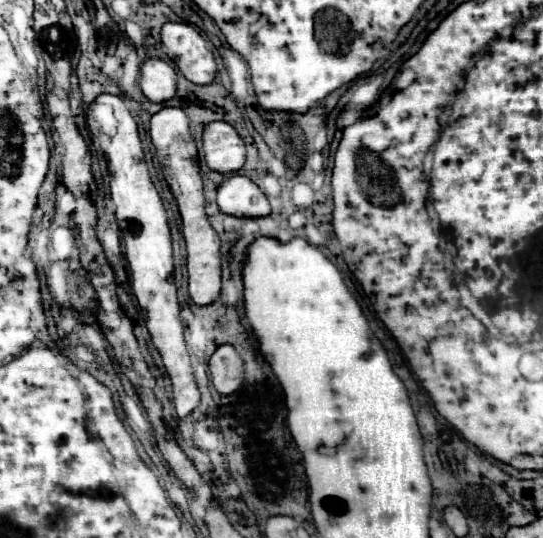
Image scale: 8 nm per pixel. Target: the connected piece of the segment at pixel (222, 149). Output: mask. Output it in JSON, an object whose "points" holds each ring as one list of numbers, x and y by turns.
{"points":[[223,121,209,123,203,133,207,167,219,173,235,173,245,163,245,143,237,131]]}

